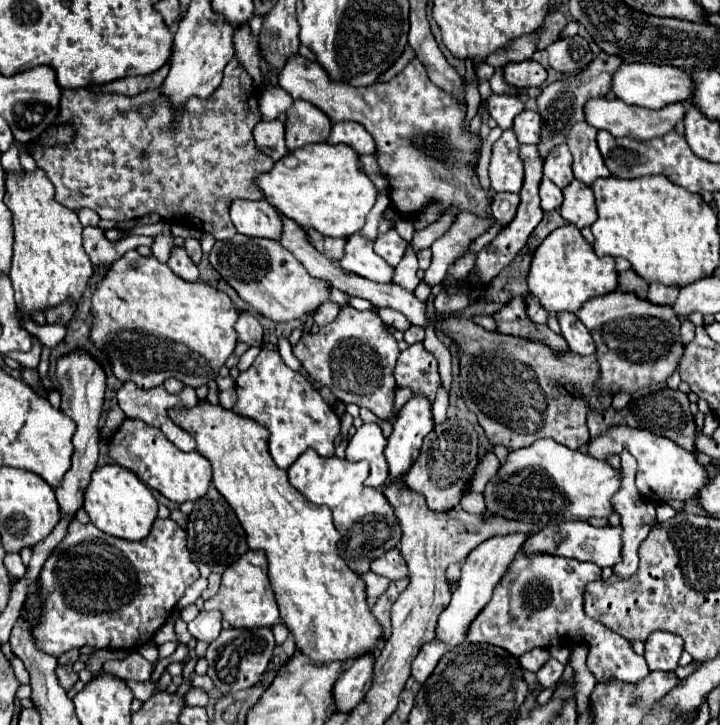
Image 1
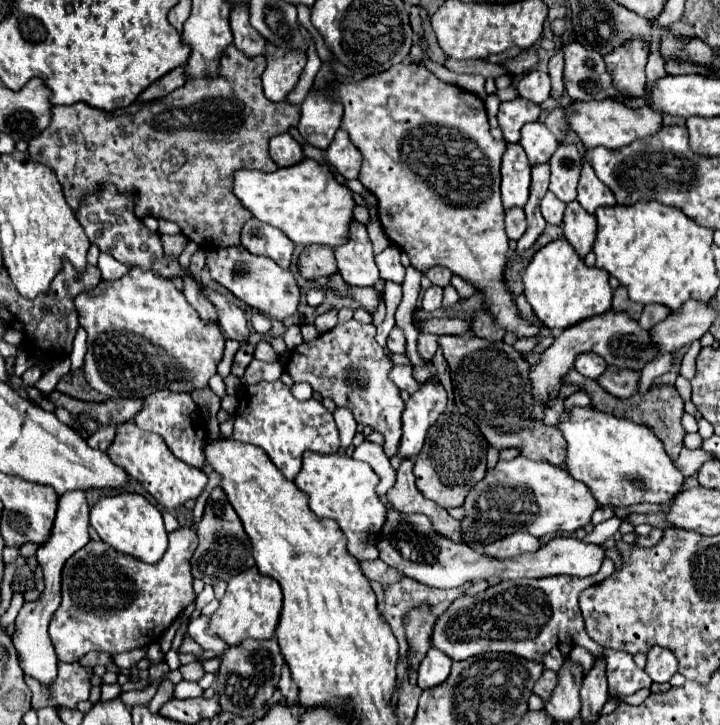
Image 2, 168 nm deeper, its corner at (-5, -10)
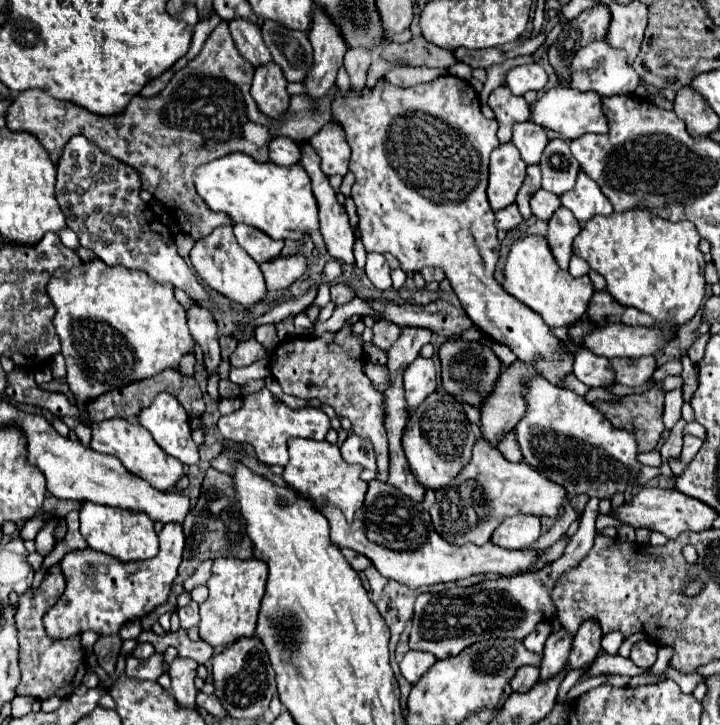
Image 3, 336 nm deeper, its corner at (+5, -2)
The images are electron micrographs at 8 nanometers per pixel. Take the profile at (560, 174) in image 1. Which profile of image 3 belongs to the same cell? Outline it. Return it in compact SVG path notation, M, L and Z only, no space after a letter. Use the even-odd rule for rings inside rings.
M554 138L542 152L540 168L542 168L542 188L562 196L564 192L574 188L580 164L574 160L570 152L570 142Z

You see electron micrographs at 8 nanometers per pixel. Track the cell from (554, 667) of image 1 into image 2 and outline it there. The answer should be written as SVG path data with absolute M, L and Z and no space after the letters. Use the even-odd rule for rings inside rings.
M544 670L544 672L542 672L542 676L538 678L538 682L534 684L532 692L534 692L536 696L540 696L540 698L546 702L546 700L550 698L552 690L556 688L556 680L558 680L556 672L552 672L552 670Z

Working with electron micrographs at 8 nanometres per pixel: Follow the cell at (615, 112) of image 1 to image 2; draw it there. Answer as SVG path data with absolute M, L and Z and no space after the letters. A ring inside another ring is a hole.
M606 98L606 100L596 100L596 102L572 102L564 106L564 116L568 122L568 128L572 128L580 142L586 148L596 148L596 146L606 146L606 148L620 148L628 146L632 140L644 138L652 132L658 132L662 126L662 114L652 110L650 106L644 108L628 108L618 100Z

